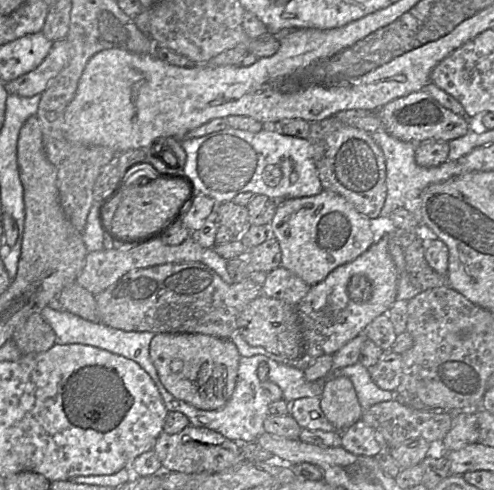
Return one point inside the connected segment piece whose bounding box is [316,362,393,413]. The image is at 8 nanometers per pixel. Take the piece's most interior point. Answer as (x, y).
(369, 394)

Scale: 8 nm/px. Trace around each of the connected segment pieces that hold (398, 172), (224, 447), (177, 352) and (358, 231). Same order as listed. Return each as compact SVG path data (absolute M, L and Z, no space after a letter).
M378 130L370 134L381 148L386 165L387 195L381 210L381 217L389 217L396 208L415 202L420 193L429 185L444 182L452 176L458 175L458 163L446 161L435 167L422 167L415 160L415 144L399 140L384 130Z
M192 425L176 434L160 434L153 450L161 462L162 470L182 473L220 472L244 460L239 446L233 440L208 428Z
M156 333L149 355L167 391L198 409L218 410L234 392L241 355L230 339L198 333Z
M323 189L315 196L277 203L269 228L281 248L281 267L296 274L309 286L323 281L335 268L354 261L375 243L370 219L332 191Z

